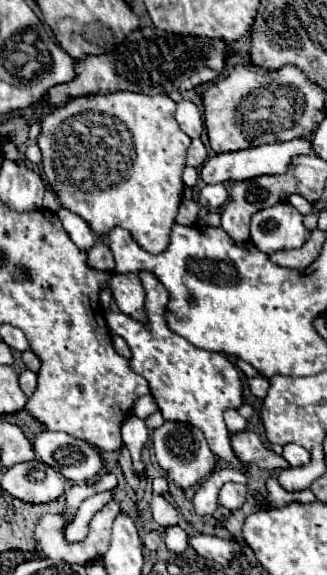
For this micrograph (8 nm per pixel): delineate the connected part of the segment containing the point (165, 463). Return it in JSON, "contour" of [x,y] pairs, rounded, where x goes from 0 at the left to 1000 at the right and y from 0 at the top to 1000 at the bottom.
{"contour":[[[502,734],[489,744],[471,748],[465,772],[471,772],[471,790],[477,790],[483,807],[508,817],[514,831],[526,831],[538,838],[538,845],[557,852],[593,845],[618,831],[636,831],[661,807],[661,793],[636,779],[636,769],[630,769],[618,748],[606,748],[599,741],[581,741],[569,734]]]}

